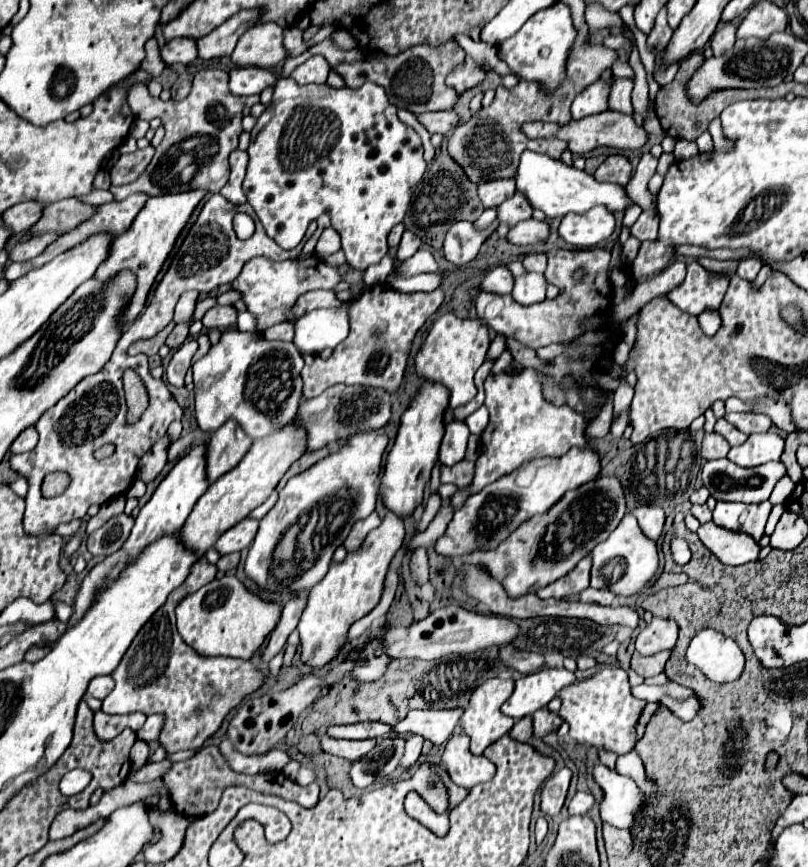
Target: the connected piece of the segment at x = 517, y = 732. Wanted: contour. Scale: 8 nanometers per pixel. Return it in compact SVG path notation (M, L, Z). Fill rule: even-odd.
M525 717L525 719L519 719L519 721L515 721L515 725L513 725L513 729L509 731L509 735L511 735L515 741L519 741L519 743L525 743L525 741L529 741L529 739L531 739L531 735L533 735L531 717Z

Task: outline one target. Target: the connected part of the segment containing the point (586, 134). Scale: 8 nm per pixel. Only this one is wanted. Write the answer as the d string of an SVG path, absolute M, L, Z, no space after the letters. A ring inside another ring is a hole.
M603 111L603 113L597 113L597 115L591 115L591 117L585 117L581 121L571 121L567 127L559 127L555 123L541 123L541 121L535 121L535 123L525 123L523 125L523 133L531 139L537 139L537 137L559 137L563 141L569 143L569 151L573 155L585 155L589 151L593 151L595 147L601 147L601 145L607 145L607 147L617 147L617 149L641 149L649 135L643 127L639 127L631 115L625 115L625 113L619 113L619 111Z

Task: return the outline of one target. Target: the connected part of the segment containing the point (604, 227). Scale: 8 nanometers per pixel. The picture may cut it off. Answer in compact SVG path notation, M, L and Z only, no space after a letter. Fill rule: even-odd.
M593 207L585 213L569 213L559 225L565 243L577 249L591 249L605 241L615 229L615 217L605 207Z

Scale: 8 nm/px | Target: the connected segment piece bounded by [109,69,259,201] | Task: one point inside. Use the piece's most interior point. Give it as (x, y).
(206, 125)

